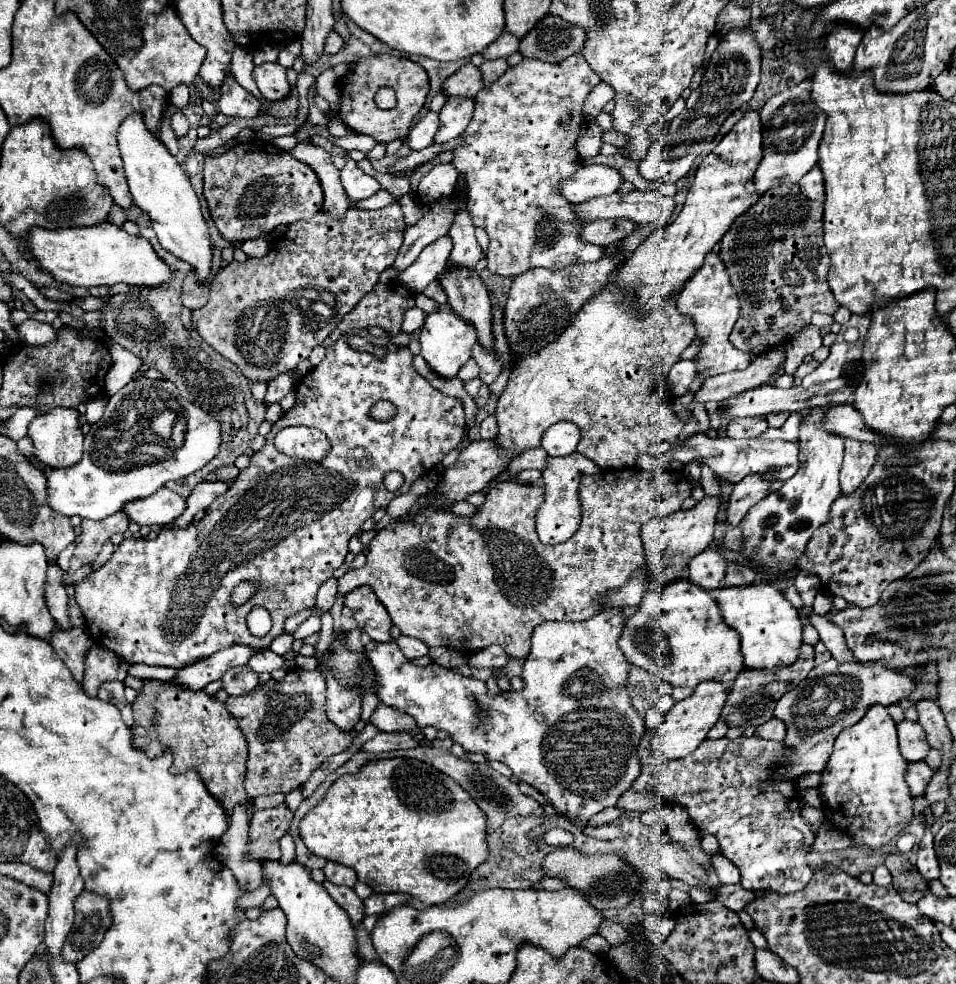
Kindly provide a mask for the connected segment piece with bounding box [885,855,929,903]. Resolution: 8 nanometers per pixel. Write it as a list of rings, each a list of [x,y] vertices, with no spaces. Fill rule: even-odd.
[[[887,855],[885,865],[893,877],[893,887],[899,891],[899,895],[907,903],[917,903],[919,899],[925,897],[923,891],[927,891],[929,885],[927,885],[927,881],[923,881],[917,867],[913,867],[905,857]]]

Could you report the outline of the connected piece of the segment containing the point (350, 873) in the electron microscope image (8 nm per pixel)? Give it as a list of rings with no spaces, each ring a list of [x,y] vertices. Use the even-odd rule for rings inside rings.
[[[327,861],[327,865],[323,867],[325,871],[325,877],[335,883],[335,885],[347,885],[347,887],[353,887],[357,883],[357,875],[351,867],[347,865],[341,865],[341,863],[331,863]]]

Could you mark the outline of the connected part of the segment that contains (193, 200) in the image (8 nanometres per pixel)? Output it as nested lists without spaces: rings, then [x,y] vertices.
[[[131,115],[119,127],[119,149],[135,205],[141,207],[145,213],[149,213],[151,227],[161,247],[179,257],[181,261],[187,261],[195,269],[199,285],[207,283],[211,277],[213,243],[209,237],[209,227],[201,215],[199,199],[191,187],[185,169],[165,149],[165,145],[145,129],[143,117],[139,115]]]

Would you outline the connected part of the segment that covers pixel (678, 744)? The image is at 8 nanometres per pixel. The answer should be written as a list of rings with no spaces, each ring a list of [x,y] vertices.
[[[703,681],[697,685],[689,699],[675,703],[675,707],[667,713],[663,725],[651,737],[651,749],[657,755],[663,755],[665,759],[683,759],[689,753],[693,753],[705,739],[707,731],[717,723],[727,695],[728,691],[719,681]]]

